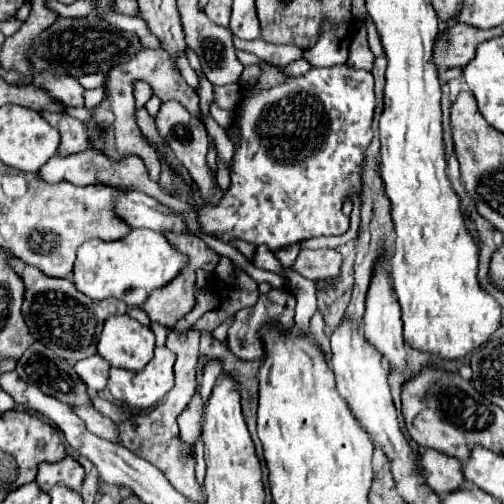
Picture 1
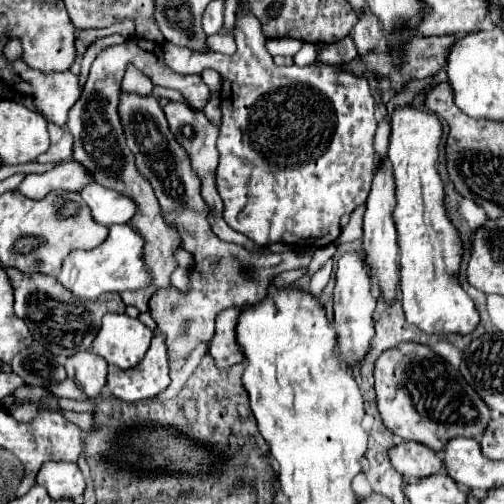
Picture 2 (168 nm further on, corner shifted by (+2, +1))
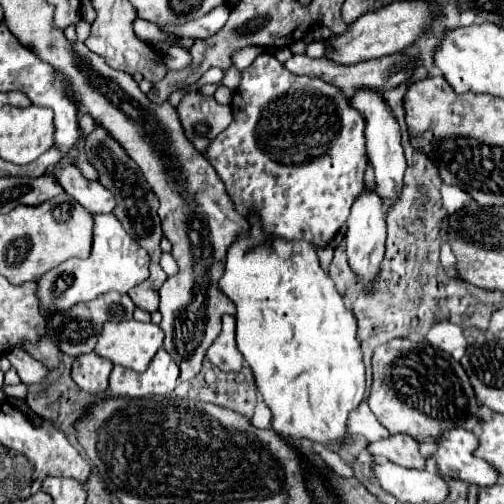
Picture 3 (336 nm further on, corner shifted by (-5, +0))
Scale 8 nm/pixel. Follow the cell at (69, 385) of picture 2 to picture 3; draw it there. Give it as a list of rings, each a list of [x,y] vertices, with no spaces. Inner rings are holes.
[[[20,348],[10,350],[6,354],[6,358],[10,360],[12,368],[16,368],[22,384],[26,384],[26,386],[30,386],[30,384],[42,384],[46,380],[46,376],[48,376],[48,370],[42,364],[38,364],[28,352],[24,352]]]

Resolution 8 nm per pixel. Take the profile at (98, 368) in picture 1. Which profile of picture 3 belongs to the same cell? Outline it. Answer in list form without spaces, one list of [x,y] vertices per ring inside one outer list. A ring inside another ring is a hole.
[[[88,352],[74,360],[72,380],[84,392],[104,394],[108,390],[110,372],[112,372],[112,362],[108,362],[106,358],[100,358],[96,352]]]

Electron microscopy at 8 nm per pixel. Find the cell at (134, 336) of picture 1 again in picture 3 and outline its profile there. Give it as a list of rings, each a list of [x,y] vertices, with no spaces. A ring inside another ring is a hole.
[[[108,320],[98,338],[94,352],[114,364],[144,372],[162,346],[164,332],[156,324],[138,320]]]

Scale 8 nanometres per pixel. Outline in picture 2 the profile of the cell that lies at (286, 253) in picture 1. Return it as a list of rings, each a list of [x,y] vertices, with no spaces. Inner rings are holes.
[[[171,101],[165,109],[165,115],[167,115],[167,121],[169,121],[169,127],[171,127],[171,133],[175,135],[175,139],[185,147],[185,151],[189,153],[189,159],[191,159],[191,165],[195,169],[195,173],[199,173],[199,179],[201,179],[201,193],[205,195],[205,201],[209,203],[211,207],[211,213],[209,213],[209,223],[213,225],[213,231],[223,239],[223,241],[229,241],[229,243],[239,243],[239,245],[245,245],[249,251],[257,251],[259,247],[255,243],[251,243],[245,235],[233,231],[225,221],[223,221],[223,201],[215,189],[215,169],[217,169],[217,149],[215,149],[215,139],[217,139],[217,133],[219,133],[219,127],[209,121],[205,117],[203,111],[193,111],[191,107],[187,107],[185,103],[177,103],[177,101]]]

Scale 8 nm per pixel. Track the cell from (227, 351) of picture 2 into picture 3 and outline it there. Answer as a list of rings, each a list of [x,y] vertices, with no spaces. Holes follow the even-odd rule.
[[[224,316],[222,332],[206,352],[206,358],[224,372],[238,372],[244,362],[242,354],[236,348],[236,342],[234,342],[234,324],[236,324],[234,316]]]

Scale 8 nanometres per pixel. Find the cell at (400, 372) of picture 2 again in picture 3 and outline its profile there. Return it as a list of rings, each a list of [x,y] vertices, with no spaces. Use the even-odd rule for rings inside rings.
[[[408,338],[390,340],[388,344],[382,344],[374,350],[372,368],[374,382],[368,396],[368,404],[376,418],[382,422],[382,426],[390,430],[390,434],[408,434],[418,442],[438,442],[446,430],[452,428],[474,430],[480,424],[478,416],[480,404],[476,400],[476,394],[472,392],[472,384],[462,364],[456,362],[446,352],[432,348],[428,342],[414,342]]]

